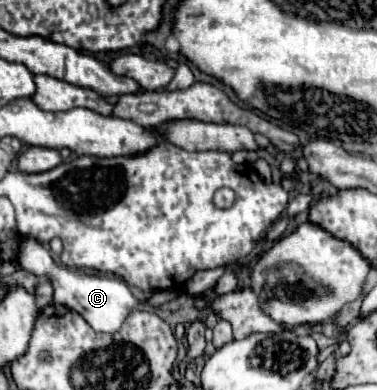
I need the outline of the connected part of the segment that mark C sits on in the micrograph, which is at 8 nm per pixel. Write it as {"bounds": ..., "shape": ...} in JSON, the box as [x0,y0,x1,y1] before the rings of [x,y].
{"bounds":[18,238,138,332],"shape":[[[24,238],[24,242],[20,244],[18,262],[24,270],[40,278],[44,276],[54,288],[54,302],[70,310],[76,310],[96,332],[116,332],[126,320],[126,316],[138,304],[138,300],[132,296],[130,288],[122,282],[122,279],[107,273],[88,274],[76,268],[66,268],[62,264],[56,266],[50,252],[32,238]]]}

